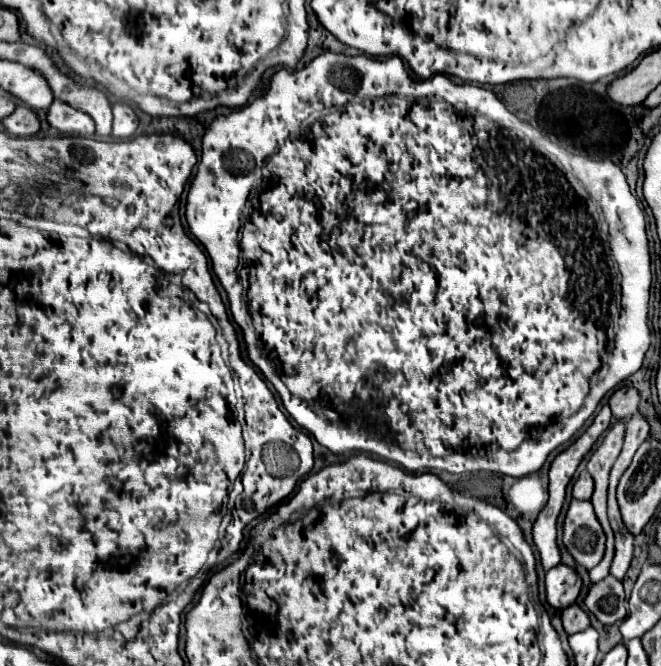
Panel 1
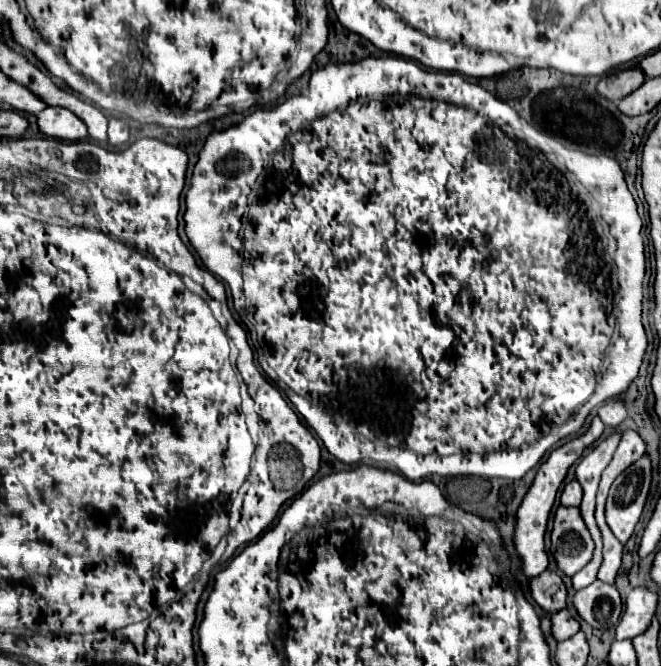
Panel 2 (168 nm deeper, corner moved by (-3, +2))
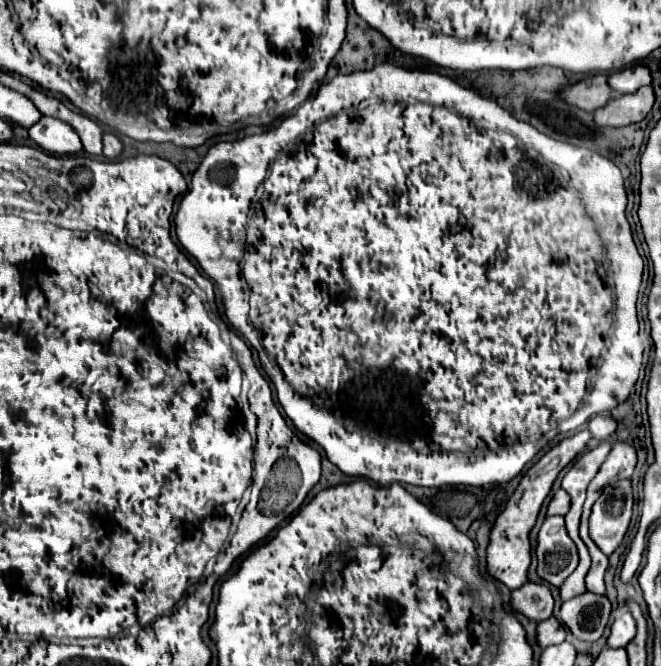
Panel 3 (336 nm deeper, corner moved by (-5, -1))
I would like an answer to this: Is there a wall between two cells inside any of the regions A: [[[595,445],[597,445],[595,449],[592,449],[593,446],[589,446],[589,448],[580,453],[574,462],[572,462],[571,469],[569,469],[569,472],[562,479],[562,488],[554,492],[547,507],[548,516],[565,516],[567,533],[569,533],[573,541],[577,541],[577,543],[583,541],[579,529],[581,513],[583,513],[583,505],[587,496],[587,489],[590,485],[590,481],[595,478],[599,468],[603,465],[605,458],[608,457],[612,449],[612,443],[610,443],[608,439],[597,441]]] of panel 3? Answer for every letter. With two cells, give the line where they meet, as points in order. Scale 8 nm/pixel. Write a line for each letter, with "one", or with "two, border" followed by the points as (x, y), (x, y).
A: two, border (561, 488), (569, 496), (569, 508), (563, 515)

